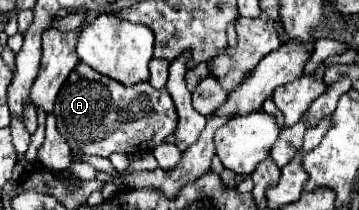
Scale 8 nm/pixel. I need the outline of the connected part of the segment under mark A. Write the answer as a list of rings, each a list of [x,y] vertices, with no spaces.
[[[80,63],[62,85],[54,115],[58,119],[58,131],[66,137],[72,151],[100,157],[108,157],[112,153],[152,151],[164,141],[164,137],[172,135],[178,125],[178,115],[166,89],[154,89],[148,81],[126,87],[84,63]]]

